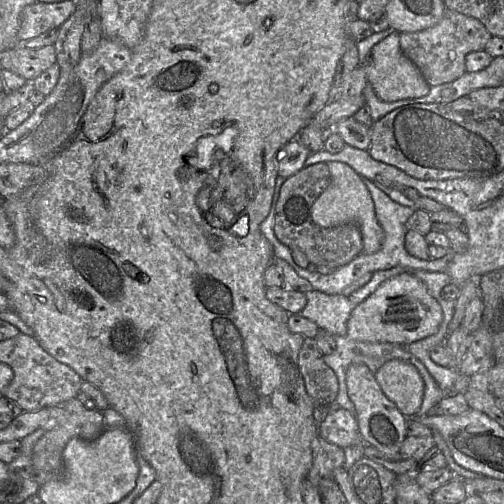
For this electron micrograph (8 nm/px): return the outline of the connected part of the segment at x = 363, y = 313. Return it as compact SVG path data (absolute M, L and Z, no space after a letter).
M404 272L384 281L370 297L354 308L347 322L346 336L360 342L407 346L436 334L442 320L442 309L426 285Z

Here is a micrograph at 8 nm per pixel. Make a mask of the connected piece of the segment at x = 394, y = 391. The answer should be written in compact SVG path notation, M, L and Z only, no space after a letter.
M394 359L384 363L375 373L376 381L387 398L407 418L417 416L424 395L424 381L411 363Z

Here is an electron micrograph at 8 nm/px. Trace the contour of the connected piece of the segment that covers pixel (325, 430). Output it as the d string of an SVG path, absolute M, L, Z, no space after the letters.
M339 408L331 410L319 425L319 435L341 448L363 446L364 443L354 413Z

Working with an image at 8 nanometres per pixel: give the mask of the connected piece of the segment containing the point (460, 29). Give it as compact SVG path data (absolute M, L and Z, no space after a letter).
M445 9L442 19L434 26L418 31L400 33L400 47L420 70L429 86L452 82L463 75L465 57L468 53L484 50L492 37L486 27L476 18Z

